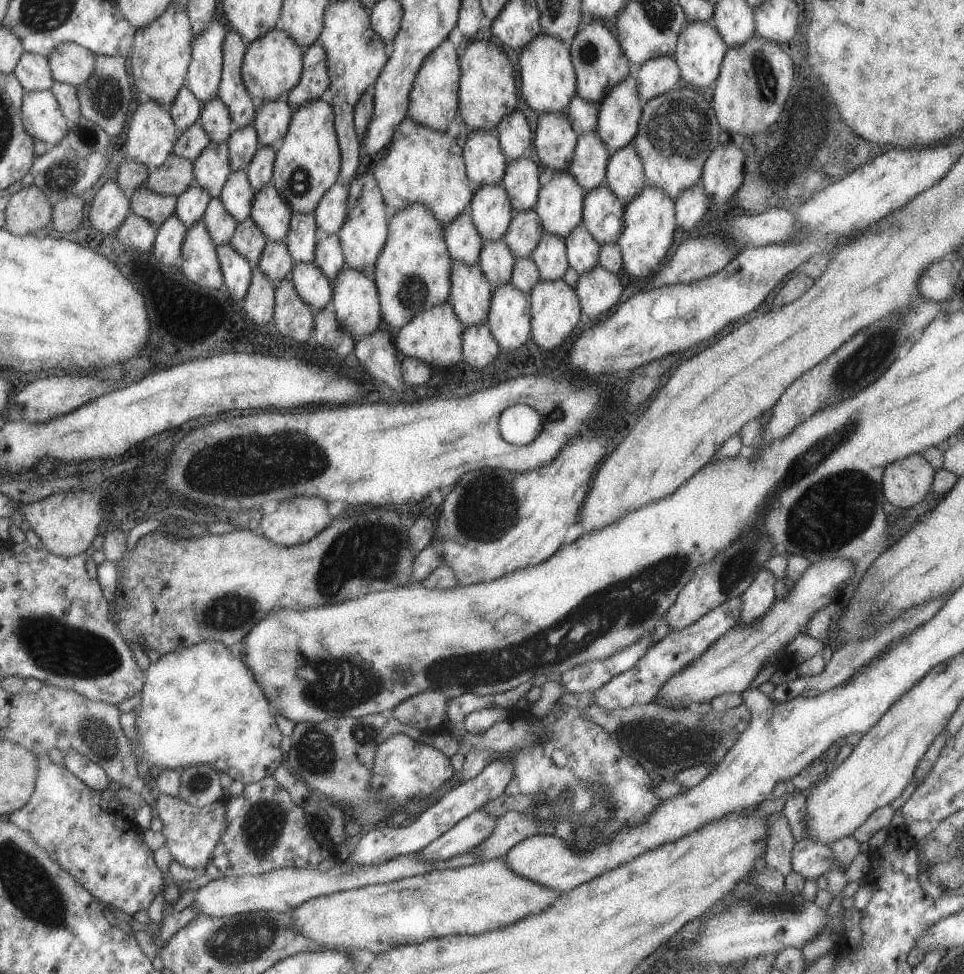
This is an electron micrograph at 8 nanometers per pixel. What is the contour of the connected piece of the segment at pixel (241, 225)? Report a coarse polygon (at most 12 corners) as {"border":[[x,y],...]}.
{"border":[[249,216],[236,224],[229,243],[258,264],[267,241]]}

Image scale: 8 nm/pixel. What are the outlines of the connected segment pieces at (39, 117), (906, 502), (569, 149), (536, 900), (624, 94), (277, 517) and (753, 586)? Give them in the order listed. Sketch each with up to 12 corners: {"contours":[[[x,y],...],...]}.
{"contours":[[[49,89],[24,91],[26,133],[48,147],[69,124]],[[920,453],[882,472],[883,496],[896,509],[928,495],[935,472]],[[565,112],[537,114],[533,148],[552,172],[577,137]],[[505,857],[288,911],[327,949],[385,952],[547,910]],[[634,71],[600,100],[596,133],[609,153],[635,138]],[[297,496],[262,514],[263,536],[283,546],[331,522],[327,502]],[[769,569],[740,594],[735,625],[756,621],[775,600]]]}

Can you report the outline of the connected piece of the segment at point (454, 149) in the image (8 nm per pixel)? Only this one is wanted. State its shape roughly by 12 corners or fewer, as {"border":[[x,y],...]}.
{"border":[[406,116],[372,175],[388,208],[445,227],[475,186],[462,148]]}

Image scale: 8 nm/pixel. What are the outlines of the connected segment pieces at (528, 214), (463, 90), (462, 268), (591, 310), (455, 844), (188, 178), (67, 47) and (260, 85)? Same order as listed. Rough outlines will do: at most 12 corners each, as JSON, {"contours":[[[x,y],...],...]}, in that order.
{"contours":[[[531,208],[513,214],[501,238],[516,259],[542,232]],[[493,38],[460,56],[459,116],[493,128],[517,106],[513,66]],[[452,261],[449,301],[463,328],[486,320],[478,264]],[[598,264],[578,274],[580,312],[601,318],[621,296],[619,278]],[[473,811],[424,846],[427,862],[467,852],[496,818]],[[171,152],[145,186],[177,196],[193,184],[190,160]],[[56,44],[46,59],[52,78],[74,87],[93,72],[94,54]],[[283,30],[246,43],[240,71],[253,101],[285,96],[303,48]]]}

